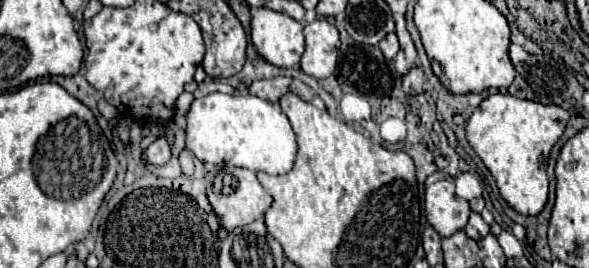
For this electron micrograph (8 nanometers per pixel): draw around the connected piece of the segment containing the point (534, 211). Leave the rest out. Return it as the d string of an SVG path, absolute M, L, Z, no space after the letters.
M507 94L489 96L469 118L469 146L489 168L501 196L515 212L523 216L537 216L547 204L547 162L551 148L565 132L567 122L569 112L561 106L543 106L539 102L521 100Z

